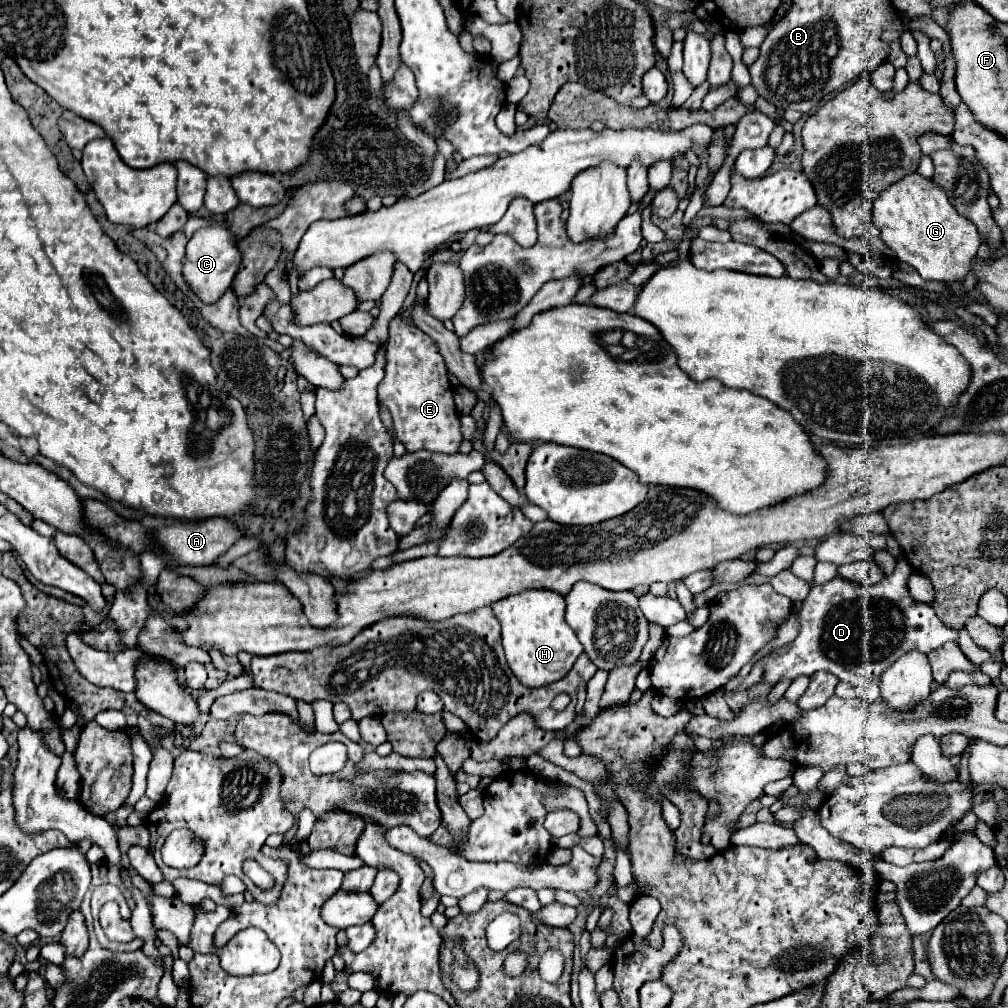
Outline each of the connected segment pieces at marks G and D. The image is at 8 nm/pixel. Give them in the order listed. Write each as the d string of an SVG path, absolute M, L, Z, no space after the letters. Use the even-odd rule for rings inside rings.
M912 173L896 185L890 185L876 199L874 225L880 229L882 241L894 251L898 261L914 267L926 281L964 281L982 243L976 225L960 217L946 193L920 173Z
M900 557L896 569L892 575L886 575L880 583L872 587L860 587L852 585L850 581L844 581L842 577L834 577L832 581L824 585L814 585L798 611L798 623L800 631L798 637L792 641L786 653L776 657L764 657L764 681L774 687L778 681L788 679L794 681L800 675L814 675L816 671L824 669L838 677L838 681L850 683L856 689L864 689L870 685L872 679L878 679L896 659L900 659L908 651L918 651L928 655L930 651L938 649L946 641L958 641L958 631L948 629L934 613L934 609L926 603L914 601L910 595L906 595L906 563Z

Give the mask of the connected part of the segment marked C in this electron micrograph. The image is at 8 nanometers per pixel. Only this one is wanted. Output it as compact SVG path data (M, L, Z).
M208 225L206 229L194 233L194 237L188 241L182 275L188 287L196 293L196 297L202 303L210 305L216 303L226 289L230 289L238 267L240 267L240 251L232 241L232 235L226 231L226 225Z

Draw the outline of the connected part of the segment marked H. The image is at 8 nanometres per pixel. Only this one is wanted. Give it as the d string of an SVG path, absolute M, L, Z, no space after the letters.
M528 589L516 597L506 597L492 605L496 617L502 623L502 647L506 653L508 667L514 677L532 689L560 681L570 673L576 659L584 653L574 629L566 623L564 611L566 601L558 593L544 589Z

